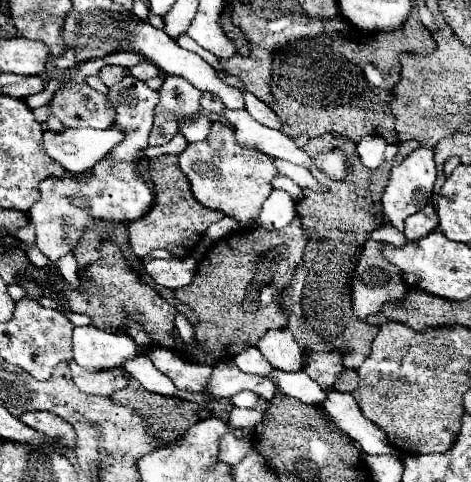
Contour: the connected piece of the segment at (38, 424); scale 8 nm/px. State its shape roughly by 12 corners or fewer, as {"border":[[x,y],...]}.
{"border":[[37,410],[19,420],[51,440],[75,446],[75,430]]}

